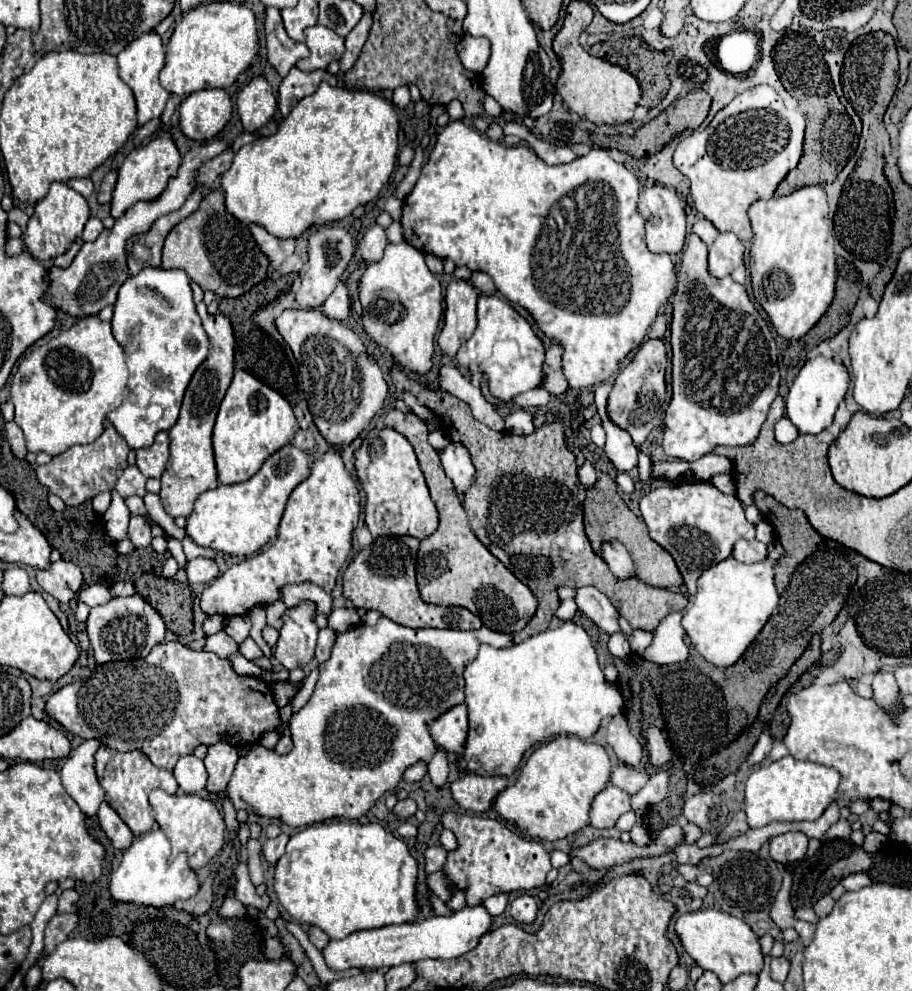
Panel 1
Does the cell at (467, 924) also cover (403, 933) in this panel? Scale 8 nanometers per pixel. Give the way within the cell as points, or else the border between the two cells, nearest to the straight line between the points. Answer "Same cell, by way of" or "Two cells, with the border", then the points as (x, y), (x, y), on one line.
Same cell, by way of (429, 928)

